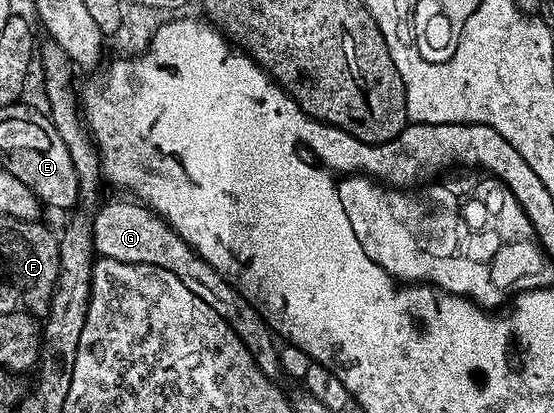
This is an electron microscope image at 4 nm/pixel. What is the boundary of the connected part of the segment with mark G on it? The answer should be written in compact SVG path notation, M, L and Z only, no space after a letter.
M114 200L111 204L104 205L98 213L93 213L95 253L104 260L147 264L168 270L168 274L178 273L194 292L204 296L218 312L223 312L224 316L233 321L234 329L242 333L244 346L248 346L256 366L260 366L266 376L277 377L282 372L279 345L274 345L275 337L249 299L241 296L220 272L212 270L212 266L204 262L204 258L200 258L200 254L196 254L196 250L192 250L192 246L188 246L188 242L184 242L184 238L180 238L180 234L176 234L176 230L172 230L172 226L168 226L165 220L161 220L145 204L130 200Z

